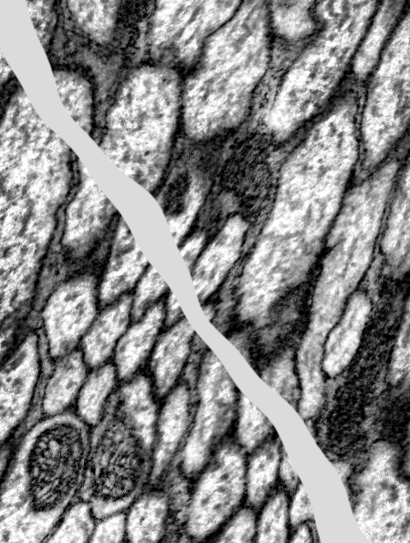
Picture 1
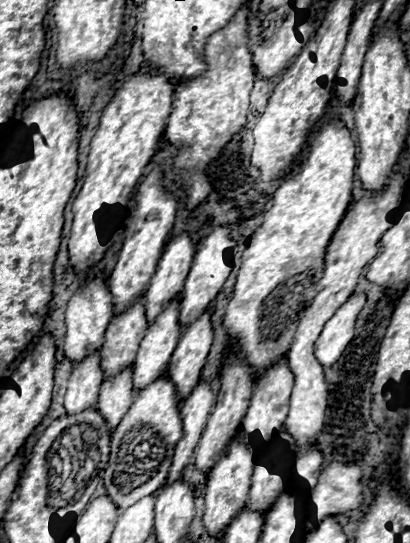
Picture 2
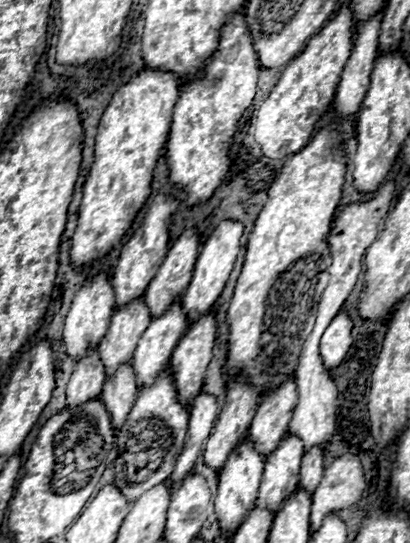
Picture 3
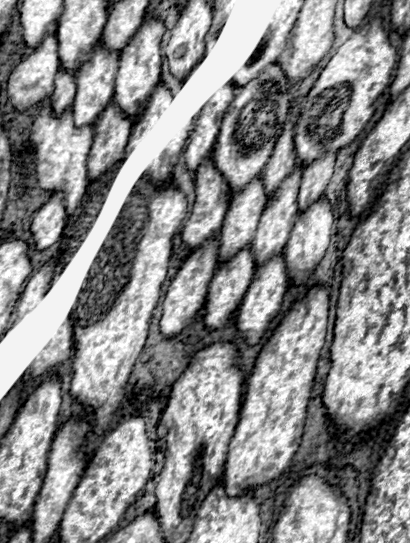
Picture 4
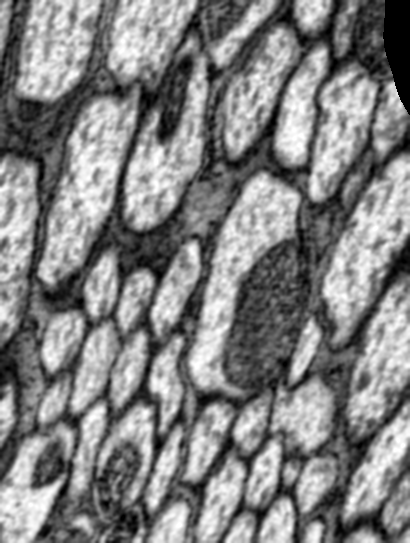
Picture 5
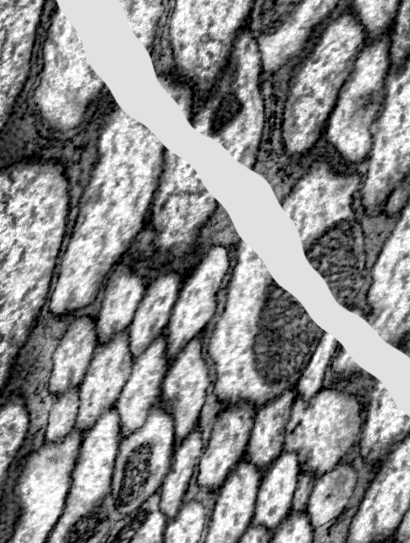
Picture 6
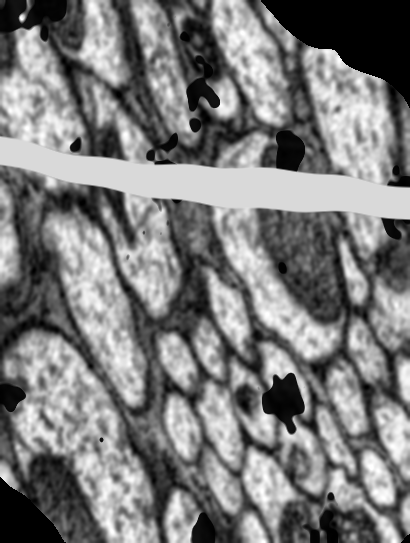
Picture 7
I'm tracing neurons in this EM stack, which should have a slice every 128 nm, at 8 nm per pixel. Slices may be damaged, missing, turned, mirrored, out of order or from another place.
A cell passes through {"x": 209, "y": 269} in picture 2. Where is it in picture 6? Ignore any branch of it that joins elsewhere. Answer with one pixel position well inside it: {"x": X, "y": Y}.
{"x": 193, "y": 310}

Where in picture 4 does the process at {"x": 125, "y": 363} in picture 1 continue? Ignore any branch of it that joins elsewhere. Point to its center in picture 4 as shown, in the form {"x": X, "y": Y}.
{"x": 240, "y": 223}

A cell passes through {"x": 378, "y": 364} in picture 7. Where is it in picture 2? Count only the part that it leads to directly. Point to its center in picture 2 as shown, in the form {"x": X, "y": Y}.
{"x": 267, "y": 414}

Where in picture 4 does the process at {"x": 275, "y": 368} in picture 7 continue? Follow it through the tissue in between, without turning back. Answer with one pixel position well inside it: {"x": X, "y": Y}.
{"x": 206, "y": 218}

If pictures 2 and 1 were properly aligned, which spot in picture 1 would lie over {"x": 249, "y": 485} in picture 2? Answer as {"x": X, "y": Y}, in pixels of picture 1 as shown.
{"x": 246, "y": 498}

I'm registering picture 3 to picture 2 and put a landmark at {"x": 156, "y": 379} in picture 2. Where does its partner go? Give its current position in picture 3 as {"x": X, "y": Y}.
{"x": 157, "y": 362}

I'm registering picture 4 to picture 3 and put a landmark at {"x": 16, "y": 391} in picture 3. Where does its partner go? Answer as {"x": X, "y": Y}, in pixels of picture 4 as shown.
{"x": 381, "y": 174}

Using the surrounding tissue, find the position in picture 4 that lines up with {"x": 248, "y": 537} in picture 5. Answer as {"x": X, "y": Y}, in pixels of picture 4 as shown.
{"x": 112, "y": 11}

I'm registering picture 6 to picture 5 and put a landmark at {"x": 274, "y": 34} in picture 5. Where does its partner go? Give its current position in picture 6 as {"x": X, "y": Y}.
{"x": 336, "y": 19}

